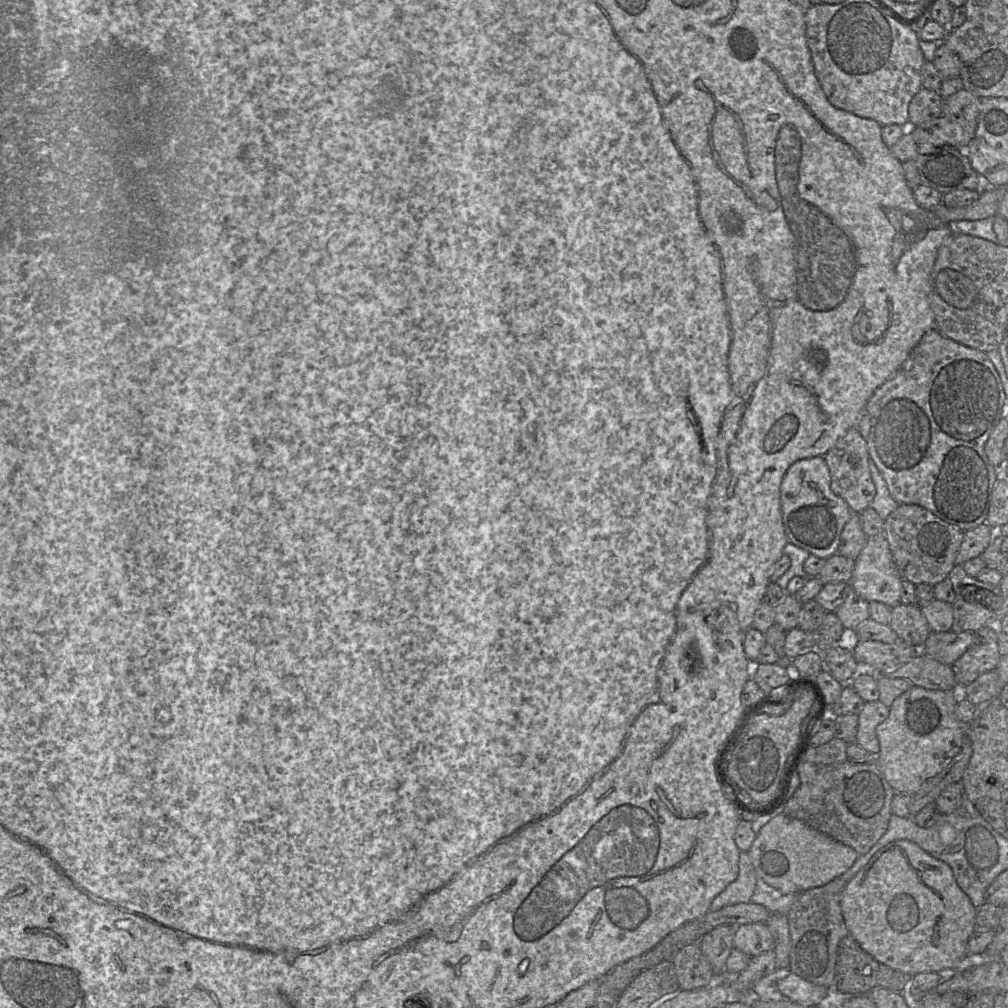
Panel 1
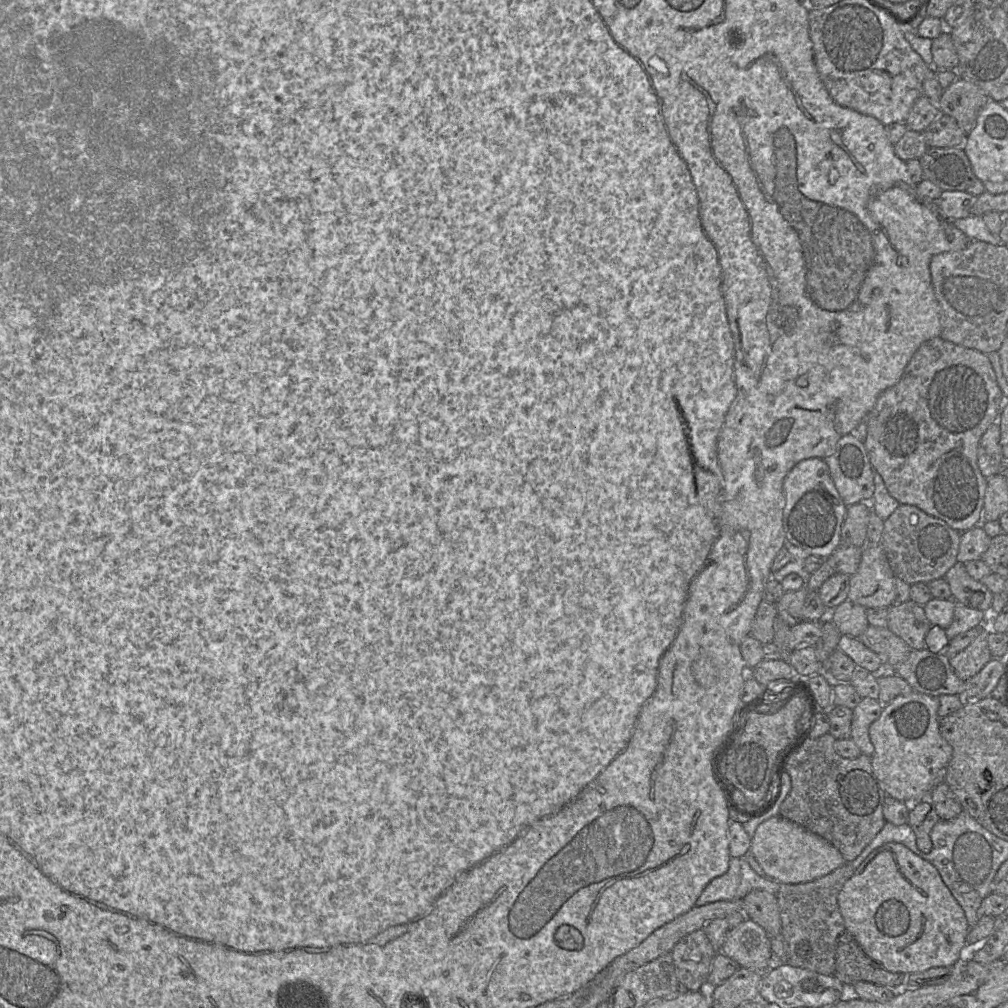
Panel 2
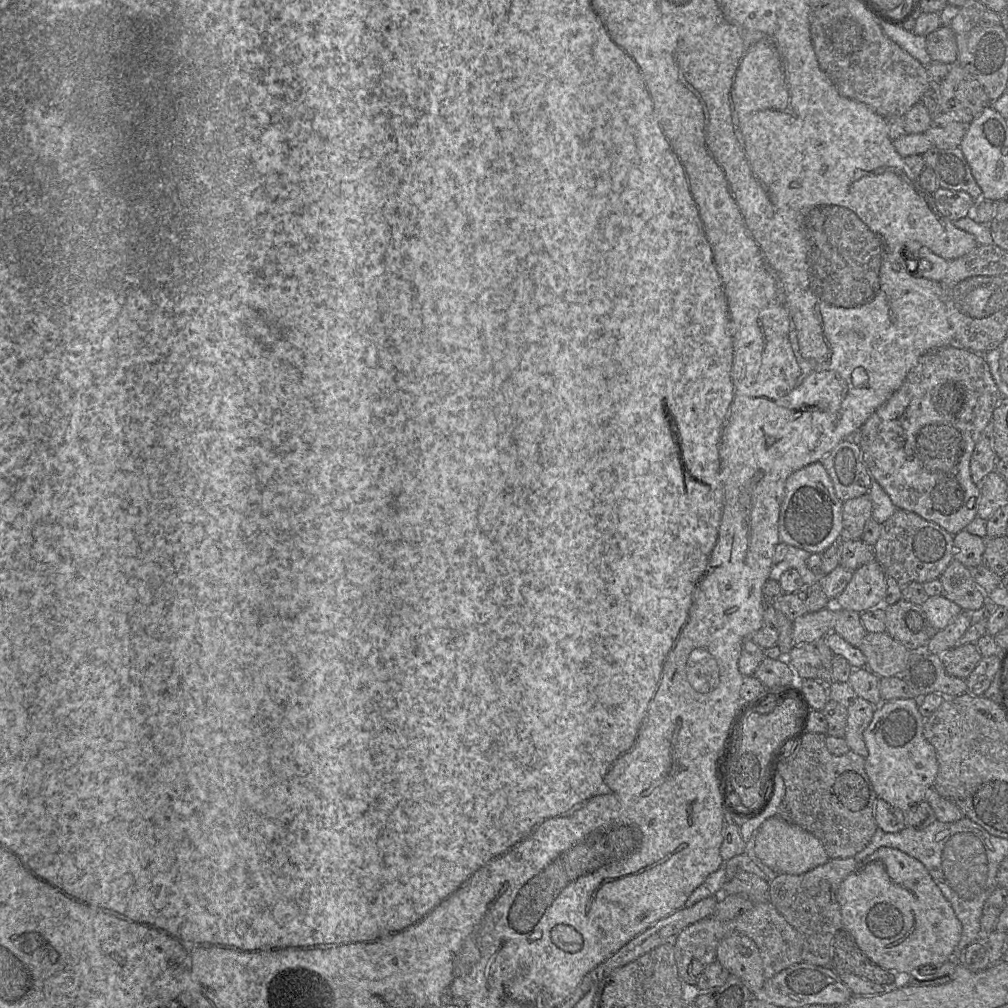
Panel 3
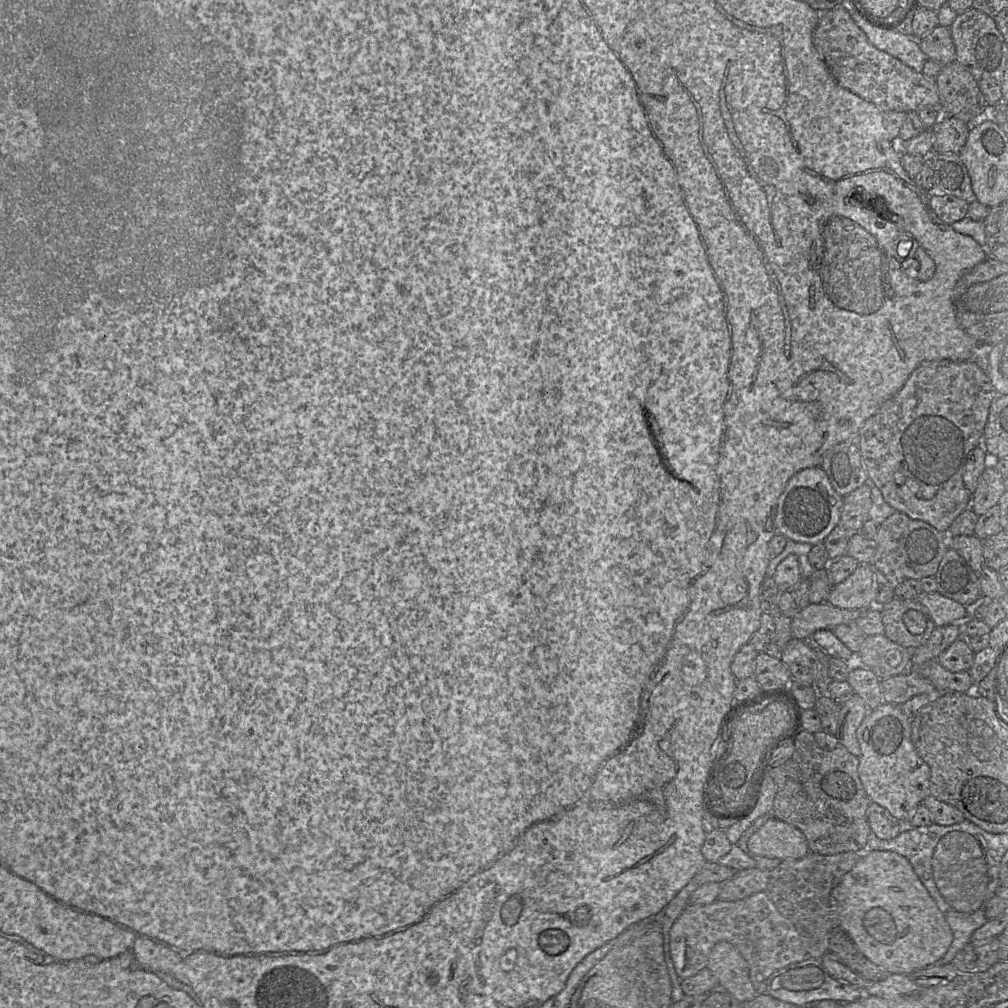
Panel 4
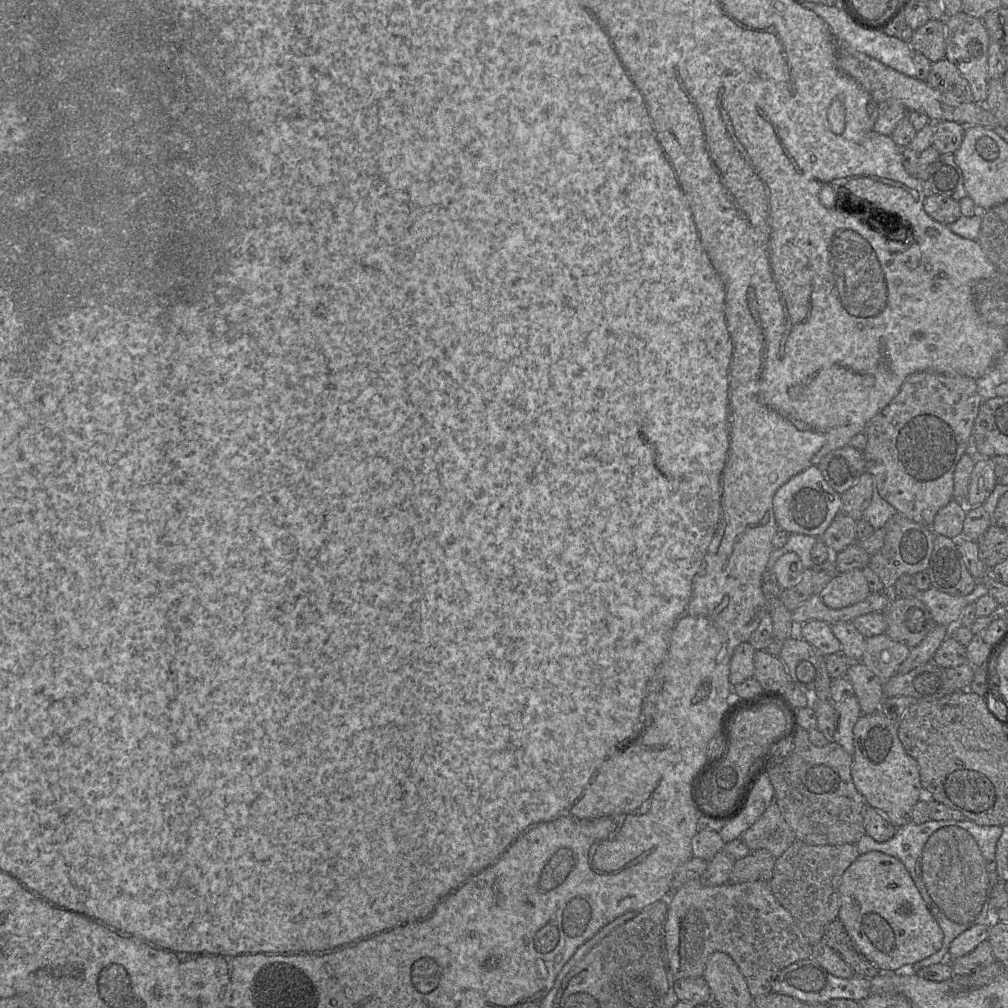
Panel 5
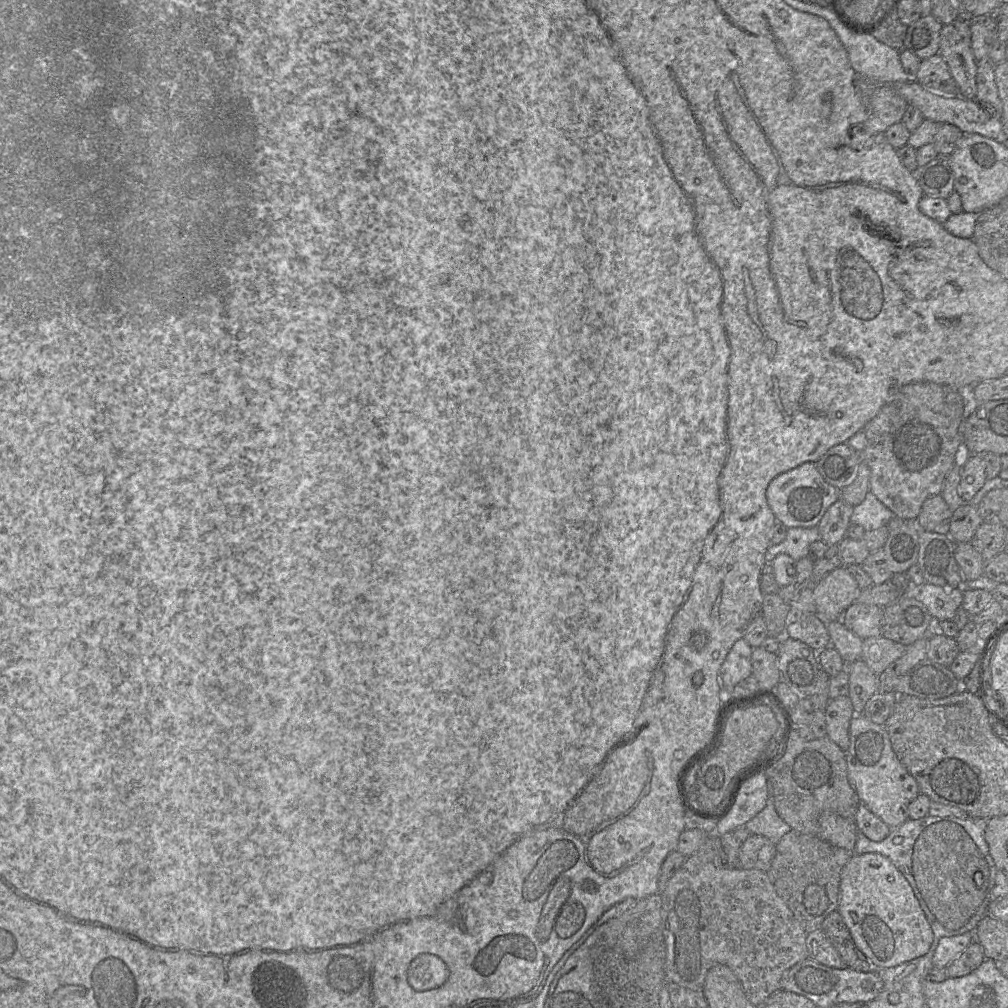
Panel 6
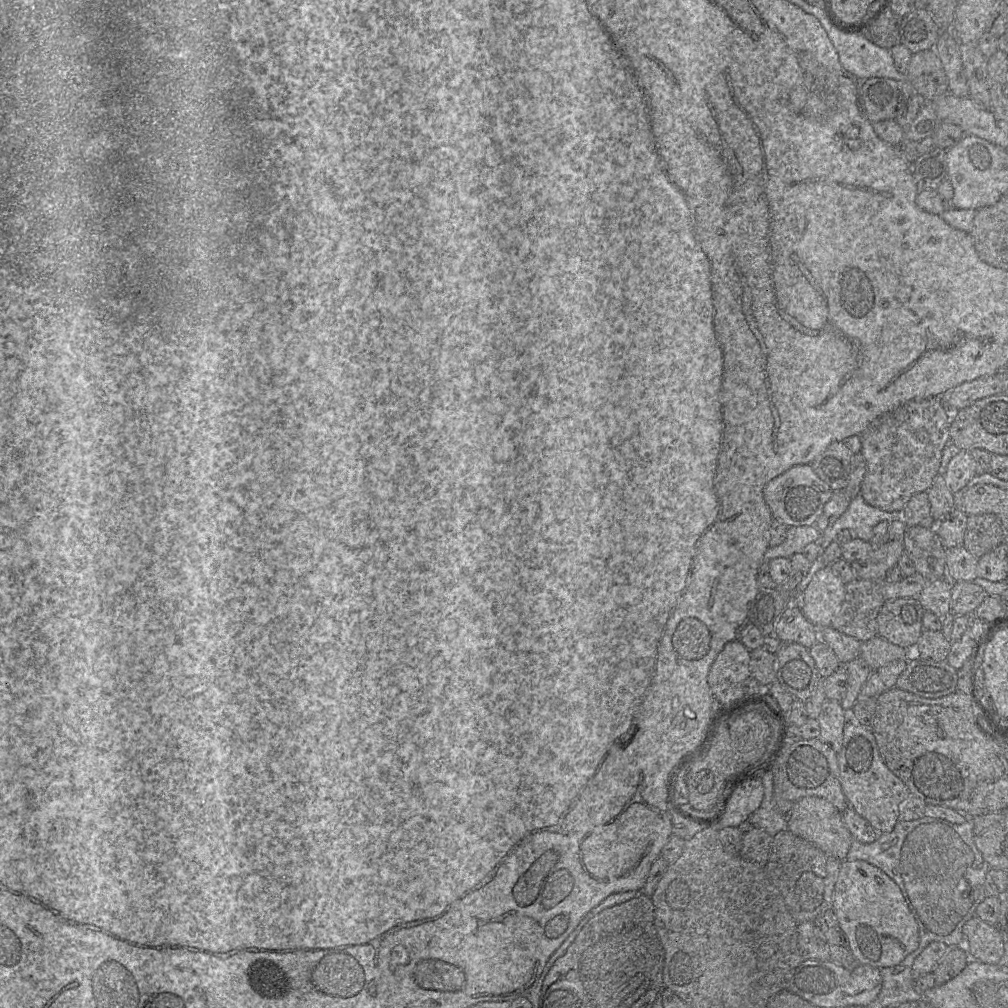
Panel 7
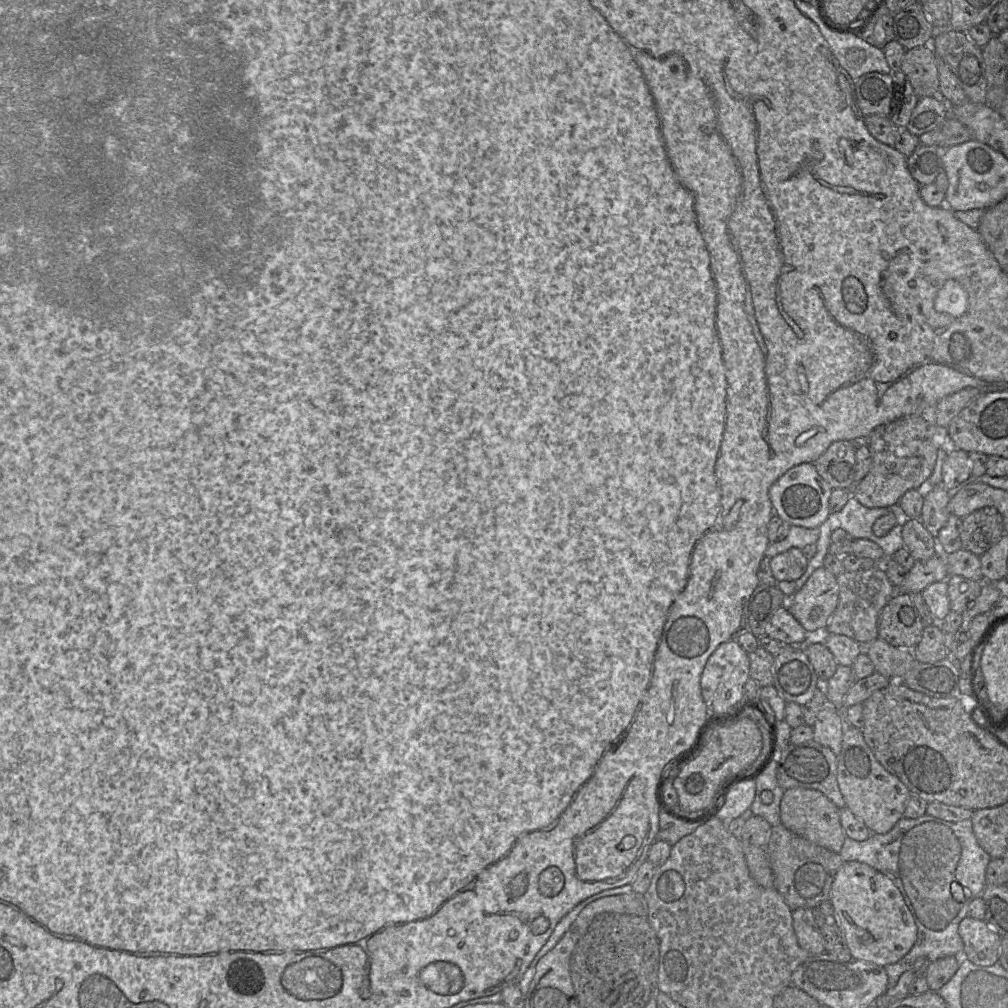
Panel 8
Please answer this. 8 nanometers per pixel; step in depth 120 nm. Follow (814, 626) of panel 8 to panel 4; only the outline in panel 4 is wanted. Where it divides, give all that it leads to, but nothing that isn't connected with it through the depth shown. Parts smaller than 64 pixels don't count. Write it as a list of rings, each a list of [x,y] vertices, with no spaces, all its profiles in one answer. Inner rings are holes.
[[[859,564],[850,576],[832,587],[827,602],[840,609],[870,609],[876,597],[876,571],[871,564]]]

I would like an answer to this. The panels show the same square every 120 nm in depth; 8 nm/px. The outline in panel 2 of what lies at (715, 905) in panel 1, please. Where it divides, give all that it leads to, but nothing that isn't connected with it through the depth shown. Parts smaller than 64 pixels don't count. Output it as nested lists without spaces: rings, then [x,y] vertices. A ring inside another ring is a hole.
[[[731,857],[726,873],[712,879],[696,900],[695,906],[703,906],[721,900],[735,900],[741,882],[740,858]]]

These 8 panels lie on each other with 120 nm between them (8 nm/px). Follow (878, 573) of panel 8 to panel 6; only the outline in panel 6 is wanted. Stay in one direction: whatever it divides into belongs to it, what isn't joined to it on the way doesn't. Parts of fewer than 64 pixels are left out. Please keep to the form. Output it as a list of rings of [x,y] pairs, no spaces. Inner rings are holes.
[[[852,603],[841,618],[843,625],[862,640],[882,634],[882,609],[875,605]]]

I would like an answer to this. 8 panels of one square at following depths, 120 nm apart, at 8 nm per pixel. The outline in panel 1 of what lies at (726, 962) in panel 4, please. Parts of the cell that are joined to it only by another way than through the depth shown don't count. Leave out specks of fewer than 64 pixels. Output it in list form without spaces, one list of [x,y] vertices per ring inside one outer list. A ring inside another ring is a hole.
[[[748,923],[736,927],[733,948],[755,957],[773,947],[774,938],[766,923]]]

